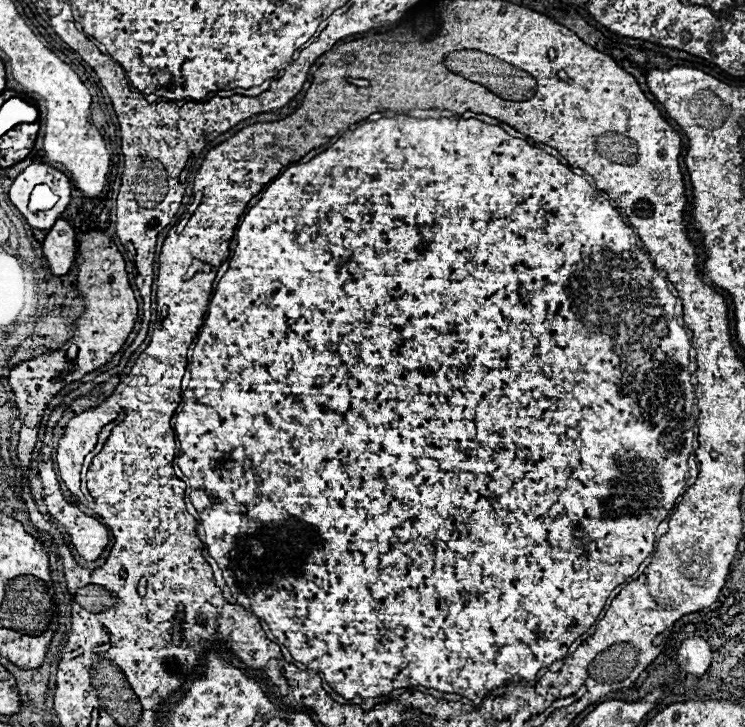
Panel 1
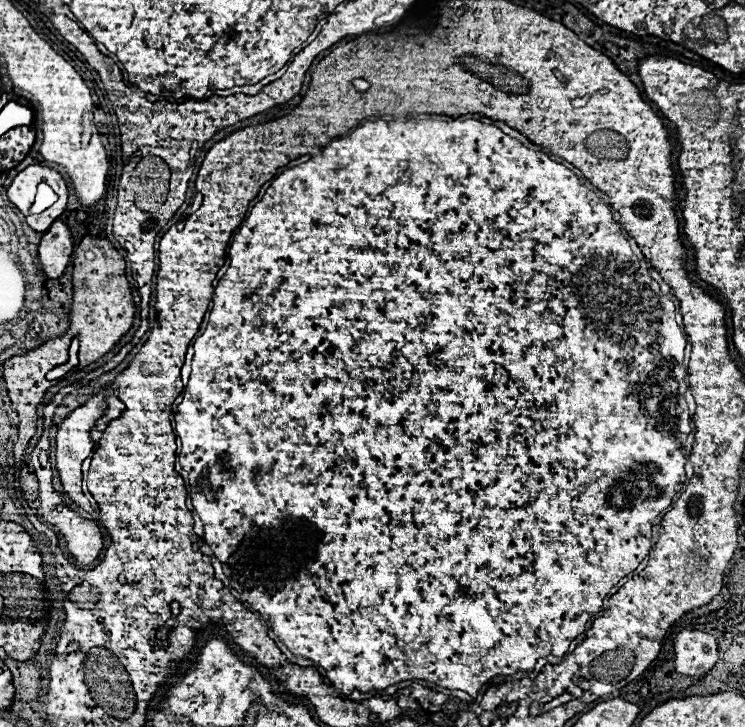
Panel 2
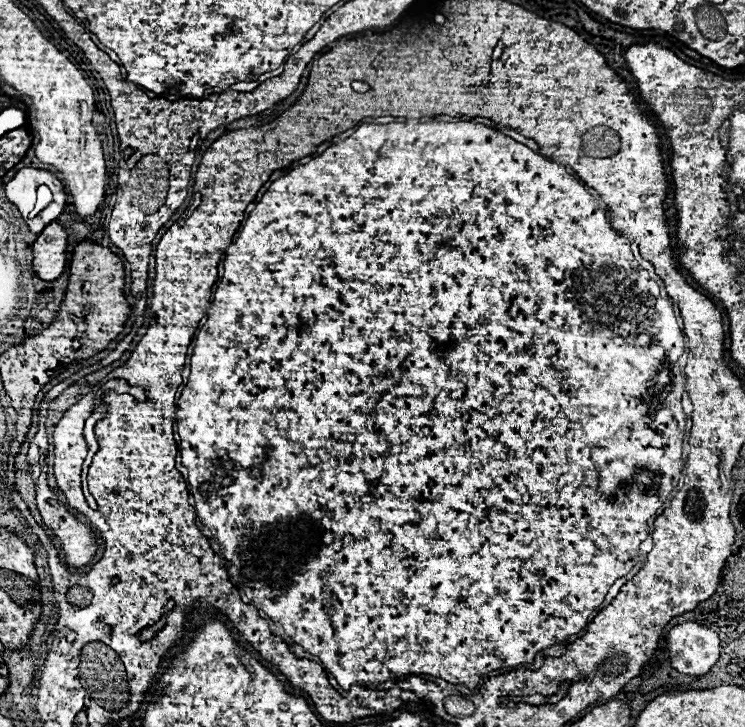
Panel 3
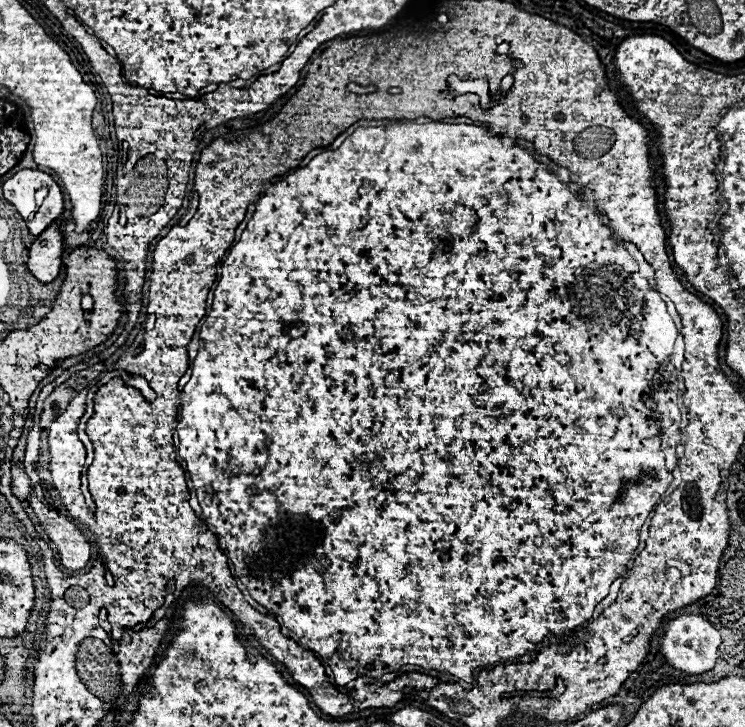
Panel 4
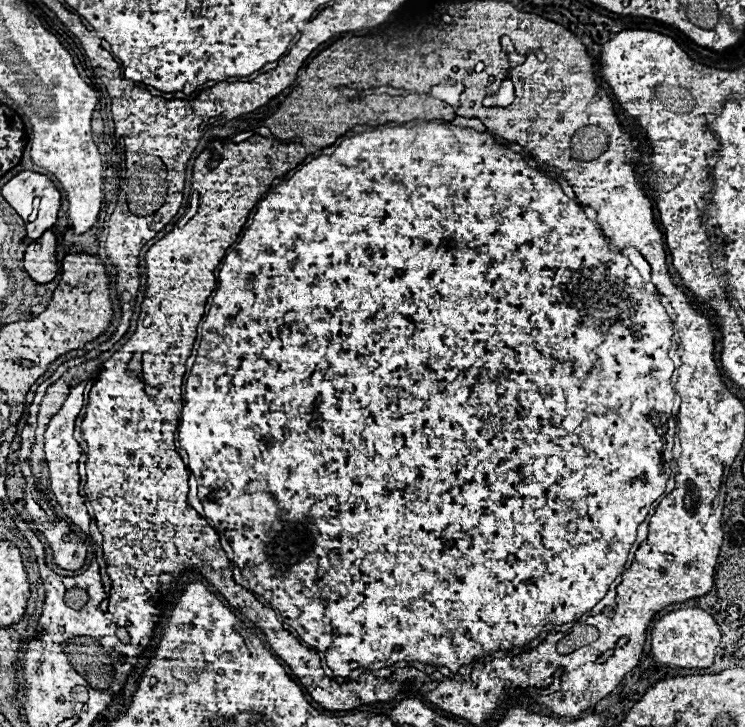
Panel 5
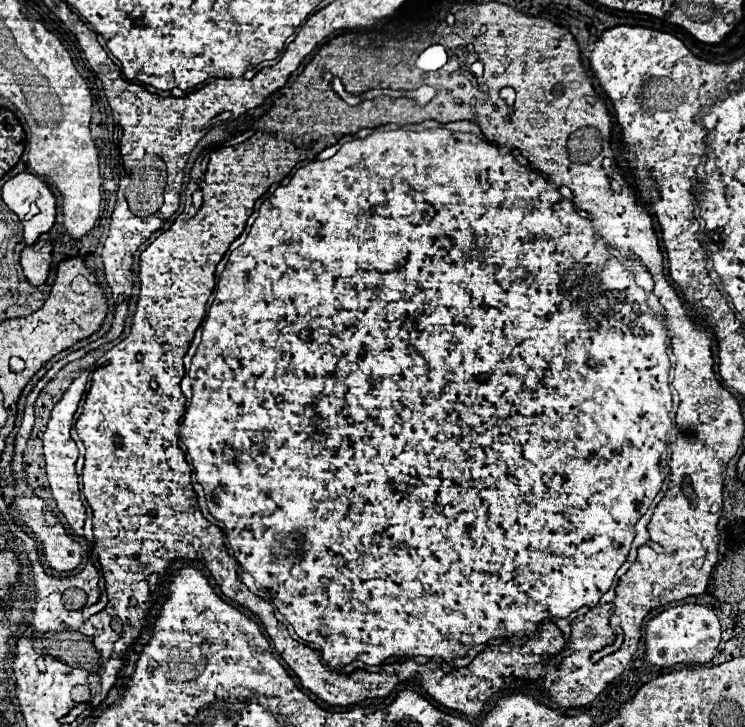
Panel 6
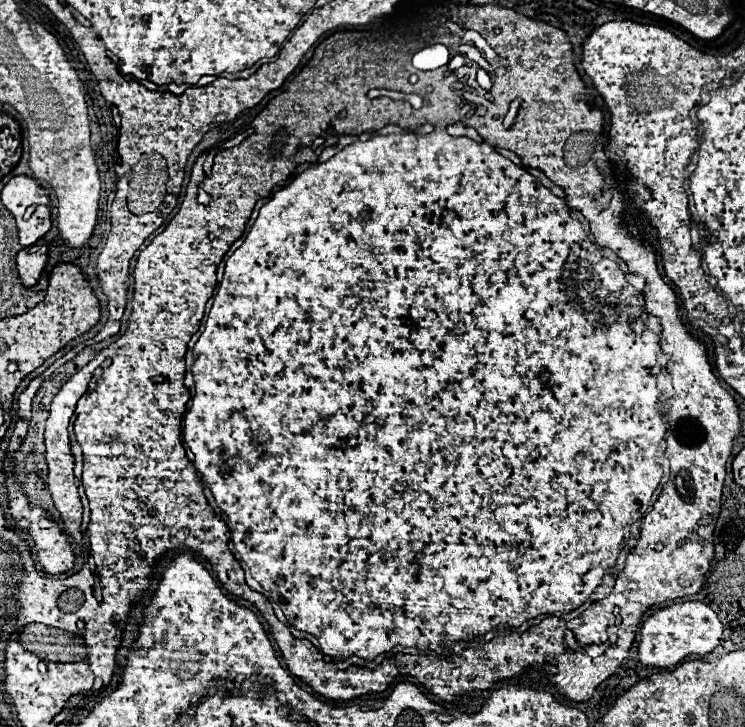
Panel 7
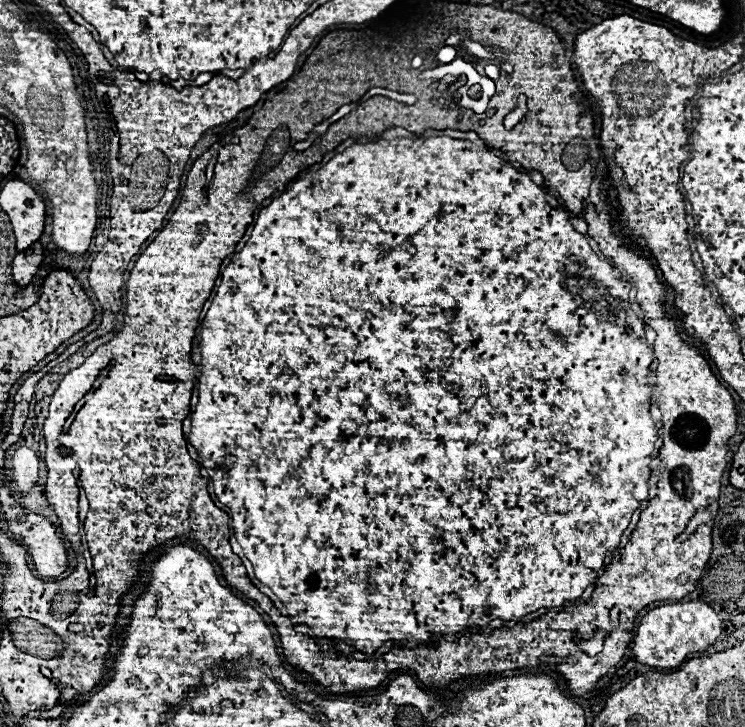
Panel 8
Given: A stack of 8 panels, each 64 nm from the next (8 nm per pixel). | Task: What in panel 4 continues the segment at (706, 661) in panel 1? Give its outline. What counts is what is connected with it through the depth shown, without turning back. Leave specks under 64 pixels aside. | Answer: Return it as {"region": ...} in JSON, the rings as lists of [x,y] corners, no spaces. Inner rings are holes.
{"region":[[[682,614],[672,620],[668,620],[658,638],[658,650],[664,654],[664,660],[672,664],[674,668],[691,675],[702,674],[710,668],[714,668],[716,658],[718,658],[718,648],[720,648],[720,632],[706,620],[702,614]]]}

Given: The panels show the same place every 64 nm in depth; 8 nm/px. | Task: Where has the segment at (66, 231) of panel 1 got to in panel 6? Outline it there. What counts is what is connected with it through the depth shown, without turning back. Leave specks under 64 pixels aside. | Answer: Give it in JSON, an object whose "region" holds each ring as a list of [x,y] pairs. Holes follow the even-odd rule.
{"region":[[[42,234],[36,244],[26,246],[20,252],[20,264],[22,264],[26,280],[32,286],[40,286],[46,282],[50,264],[52,264],[52,246],[50,246],[48,234]]]}

